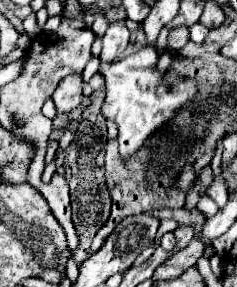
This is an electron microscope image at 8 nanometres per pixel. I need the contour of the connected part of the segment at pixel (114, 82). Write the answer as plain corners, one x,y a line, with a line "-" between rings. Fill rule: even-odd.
149,44
141,52
123,58
113,64
101,64
99,72
105,78
107,94
103,102
103,116
119,126
119,154
123,162
129,162
139,148
161,128
177,116
177,112
189,104
197,92
199,84
191,78
177,78
175,86
165,88
165,72
157,70
157,50

